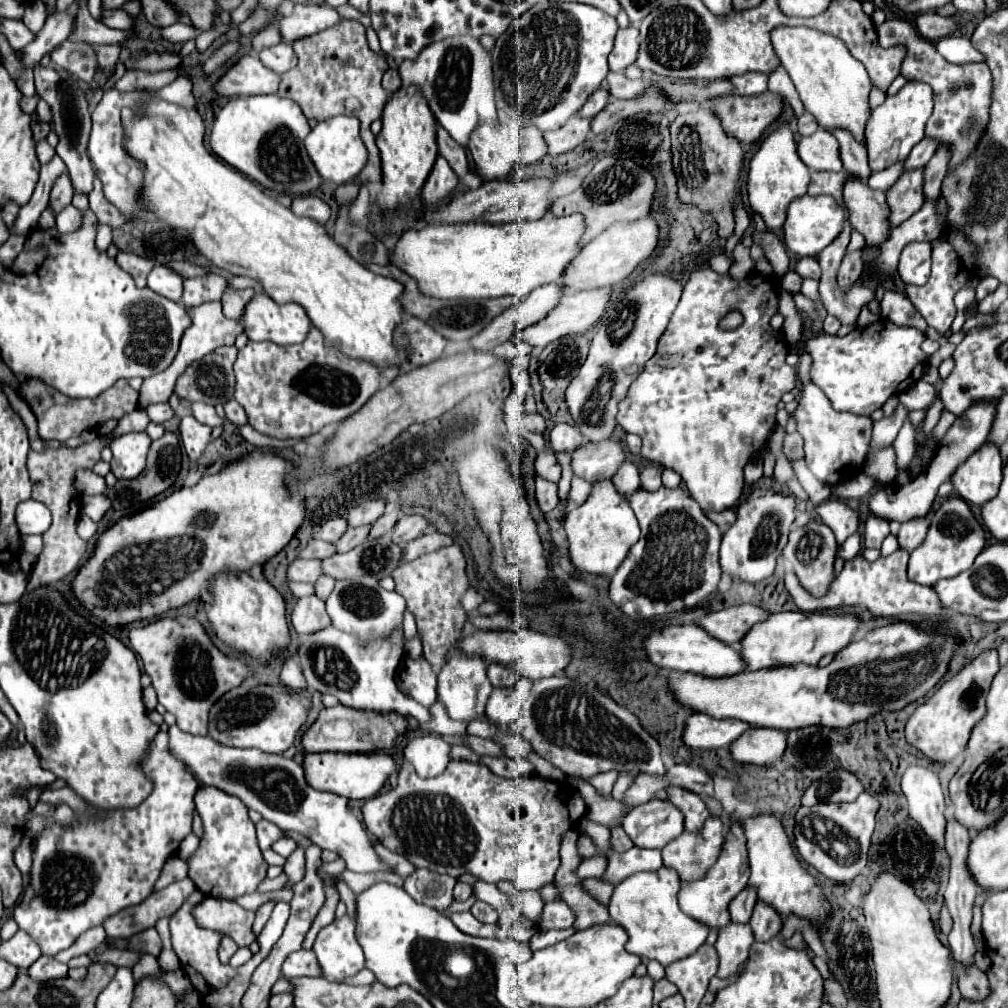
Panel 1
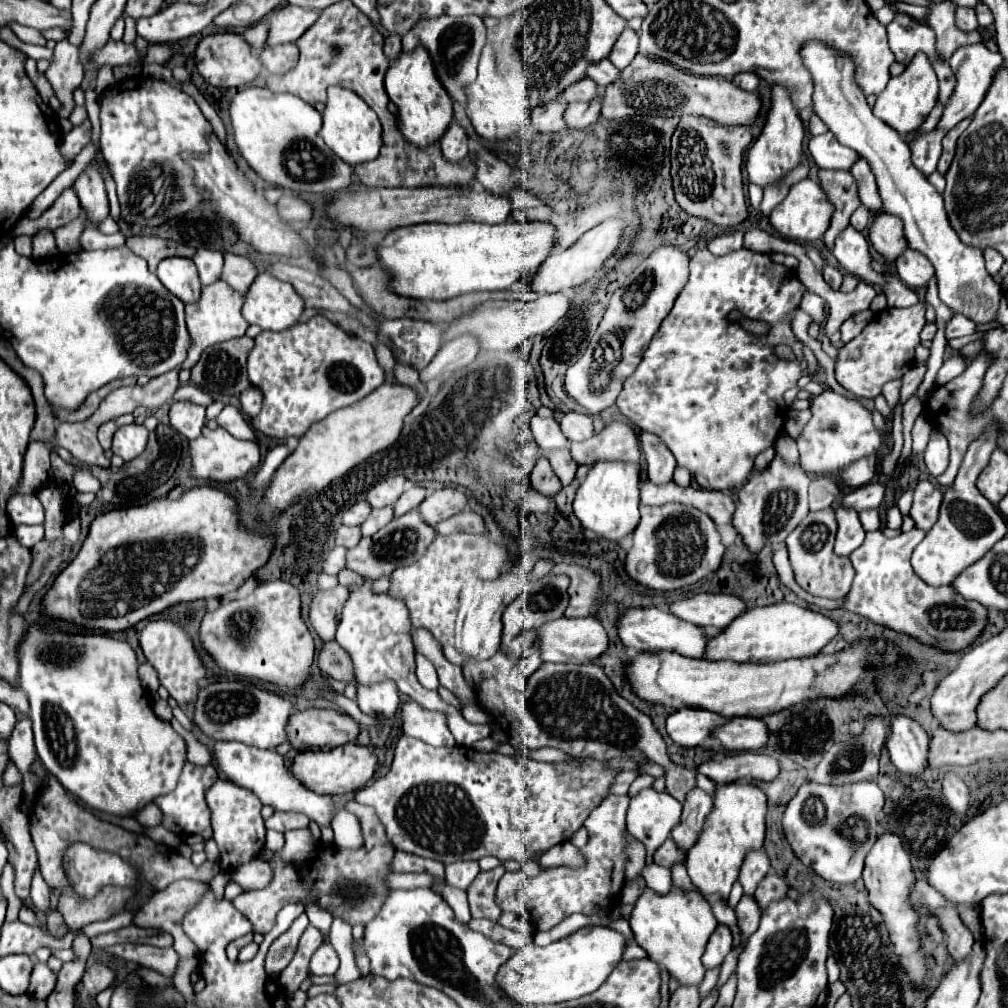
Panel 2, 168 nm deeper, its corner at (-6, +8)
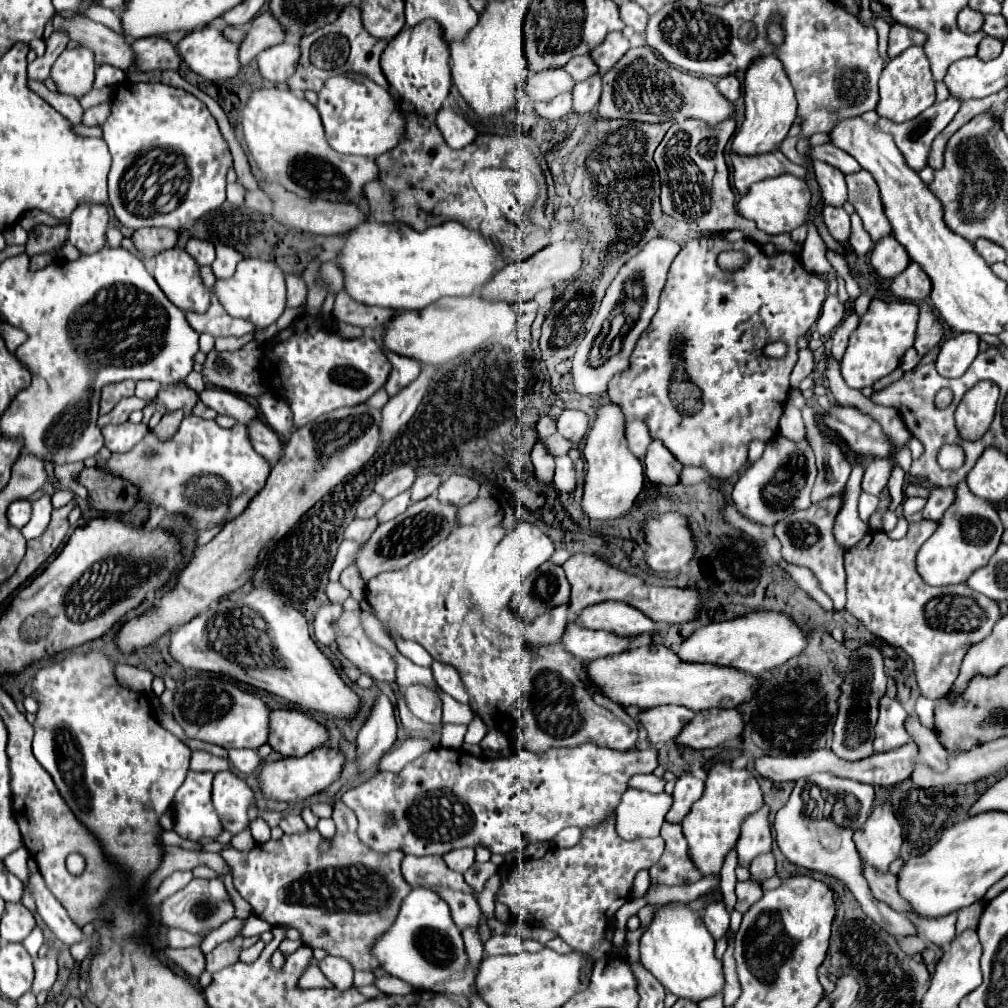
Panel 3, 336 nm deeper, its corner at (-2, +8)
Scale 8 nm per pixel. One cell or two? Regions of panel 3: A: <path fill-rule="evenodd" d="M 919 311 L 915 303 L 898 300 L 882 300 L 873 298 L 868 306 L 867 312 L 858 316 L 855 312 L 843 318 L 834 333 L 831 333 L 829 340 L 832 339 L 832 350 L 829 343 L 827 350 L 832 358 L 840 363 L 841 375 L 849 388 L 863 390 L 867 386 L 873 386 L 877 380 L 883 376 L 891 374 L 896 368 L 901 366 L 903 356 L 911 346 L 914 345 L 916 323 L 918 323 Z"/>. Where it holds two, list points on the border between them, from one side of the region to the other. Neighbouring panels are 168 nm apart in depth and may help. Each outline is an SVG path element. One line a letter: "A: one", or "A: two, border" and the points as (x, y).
A: two, border (859, 316), (858, 325), (850, 334), (840, 363)

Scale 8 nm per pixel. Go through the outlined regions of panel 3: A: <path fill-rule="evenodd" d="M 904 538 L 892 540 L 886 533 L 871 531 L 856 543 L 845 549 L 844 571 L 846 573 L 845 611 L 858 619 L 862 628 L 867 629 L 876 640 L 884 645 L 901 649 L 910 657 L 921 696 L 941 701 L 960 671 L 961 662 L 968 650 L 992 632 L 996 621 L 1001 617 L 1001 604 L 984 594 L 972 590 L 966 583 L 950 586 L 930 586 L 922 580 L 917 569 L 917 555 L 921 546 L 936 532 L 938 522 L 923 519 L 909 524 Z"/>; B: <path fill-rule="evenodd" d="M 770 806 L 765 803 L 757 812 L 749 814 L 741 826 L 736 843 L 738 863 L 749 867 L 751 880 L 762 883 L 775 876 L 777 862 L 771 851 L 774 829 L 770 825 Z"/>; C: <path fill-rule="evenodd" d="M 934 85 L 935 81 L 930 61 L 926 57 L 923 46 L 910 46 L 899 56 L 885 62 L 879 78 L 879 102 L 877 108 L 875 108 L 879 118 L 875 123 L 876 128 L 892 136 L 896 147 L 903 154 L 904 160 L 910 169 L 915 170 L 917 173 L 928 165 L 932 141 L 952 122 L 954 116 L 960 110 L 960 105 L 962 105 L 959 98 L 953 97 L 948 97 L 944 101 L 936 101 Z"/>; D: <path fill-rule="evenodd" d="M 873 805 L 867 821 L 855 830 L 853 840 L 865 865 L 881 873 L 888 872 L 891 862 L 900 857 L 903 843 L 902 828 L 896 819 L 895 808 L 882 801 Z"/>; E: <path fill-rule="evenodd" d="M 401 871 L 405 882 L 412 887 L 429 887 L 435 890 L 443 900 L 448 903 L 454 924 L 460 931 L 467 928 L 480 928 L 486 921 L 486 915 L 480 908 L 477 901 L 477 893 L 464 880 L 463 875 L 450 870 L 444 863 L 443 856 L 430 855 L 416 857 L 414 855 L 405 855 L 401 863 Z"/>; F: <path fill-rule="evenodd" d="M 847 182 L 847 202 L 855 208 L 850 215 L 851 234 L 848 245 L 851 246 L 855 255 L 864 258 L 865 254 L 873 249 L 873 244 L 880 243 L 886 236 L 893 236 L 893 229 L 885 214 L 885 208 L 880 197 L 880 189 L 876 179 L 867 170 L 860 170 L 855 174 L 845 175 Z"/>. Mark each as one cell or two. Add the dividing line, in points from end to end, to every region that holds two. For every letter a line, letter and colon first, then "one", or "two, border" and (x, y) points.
A: one
B: two, border (771, 851), (762, 852), (755, 856), (749, 863), (749, 866)
C: two, border (935, 101), (911, 119), (903, 122), (879, 117)
D: one
E: two, border (430, 888), (432, 886), (449, 886), (452, 889), (469, 892), (476, 896)
F: two, border (855, 210), (861, 219), (862, 226), (873, 243)

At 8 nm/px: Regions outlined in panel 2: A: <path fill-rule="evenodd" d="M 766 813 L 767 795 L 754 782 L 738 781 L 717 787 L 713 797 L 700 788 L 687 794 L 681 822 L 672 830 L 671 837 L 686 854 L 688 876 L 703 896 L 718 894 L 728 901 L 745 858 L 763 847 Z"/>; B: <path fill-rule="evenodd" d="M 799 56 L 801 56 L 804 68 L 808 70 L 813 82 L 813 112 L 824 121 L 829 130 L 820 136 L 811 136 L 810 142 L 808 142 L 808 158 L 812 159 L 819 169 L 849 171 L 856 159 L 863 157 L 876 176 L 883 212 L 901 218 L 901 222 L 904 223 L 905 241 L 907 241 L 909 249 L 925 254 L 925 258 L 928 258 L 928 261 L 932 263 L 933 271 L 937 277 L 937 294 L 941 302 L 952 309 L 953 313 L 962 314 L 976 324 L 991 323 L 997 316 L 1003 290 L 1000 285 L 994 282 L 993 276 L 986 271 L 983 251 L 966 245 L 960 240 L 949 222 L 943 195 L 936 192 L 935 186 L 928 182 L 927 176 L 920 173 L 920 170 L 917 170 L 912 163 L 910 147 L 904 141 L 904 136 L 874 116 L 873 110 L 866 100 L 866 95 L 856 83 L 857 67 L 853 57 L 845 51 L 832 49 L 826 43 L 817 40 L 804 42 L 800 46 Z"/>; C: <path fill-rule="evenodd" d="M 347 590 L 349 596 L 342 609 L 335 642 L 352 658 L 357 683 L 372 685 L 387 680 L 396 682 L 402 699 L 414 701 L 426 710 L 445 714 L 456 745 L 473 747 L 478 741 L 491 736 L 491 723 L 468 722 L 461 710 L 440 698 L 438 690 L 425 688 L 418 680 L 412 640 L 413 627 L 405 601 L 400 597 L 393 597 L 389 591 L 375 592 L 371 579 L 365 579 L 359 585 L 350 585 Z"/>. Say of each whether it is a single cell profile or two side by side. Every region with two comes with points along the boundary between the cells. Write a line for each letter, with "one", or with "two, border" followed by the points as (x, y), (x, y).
A: two, border (713, 797), (711, 811), (706, 817), (697, 840), (686, 853)
B: two, border (829, 130), (841, 144), (847, 145), (859, 156)
C: one

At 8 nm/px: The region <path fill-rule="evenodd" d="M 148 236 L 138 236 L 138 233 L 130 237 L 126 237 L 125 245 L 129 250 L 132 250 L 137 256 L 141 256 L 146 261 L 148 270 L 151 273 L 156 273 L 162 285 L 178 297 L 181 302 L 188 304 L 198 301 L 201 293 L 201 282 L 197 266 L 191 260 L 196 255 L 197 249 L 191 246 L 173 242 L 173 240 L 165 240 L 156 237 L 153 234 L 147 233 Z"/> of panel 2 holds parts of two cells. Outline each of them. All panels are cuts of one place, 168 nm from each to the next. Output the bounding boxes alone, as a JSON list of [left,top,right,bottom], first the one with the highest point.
[[125,233,197,273],[156,257,201,304]]

